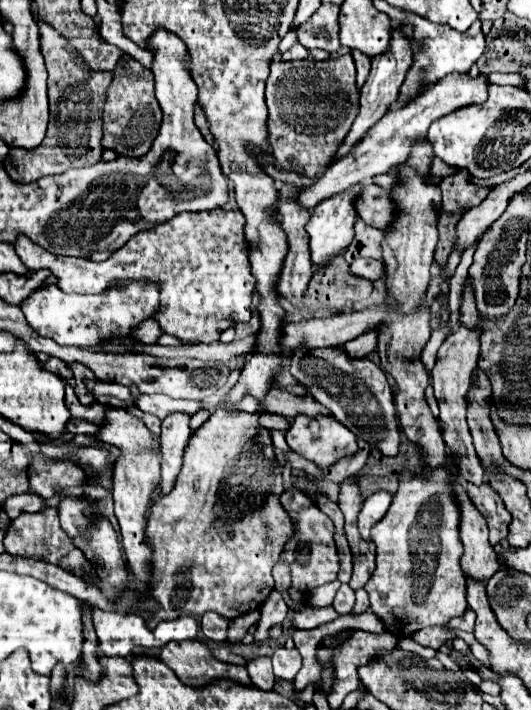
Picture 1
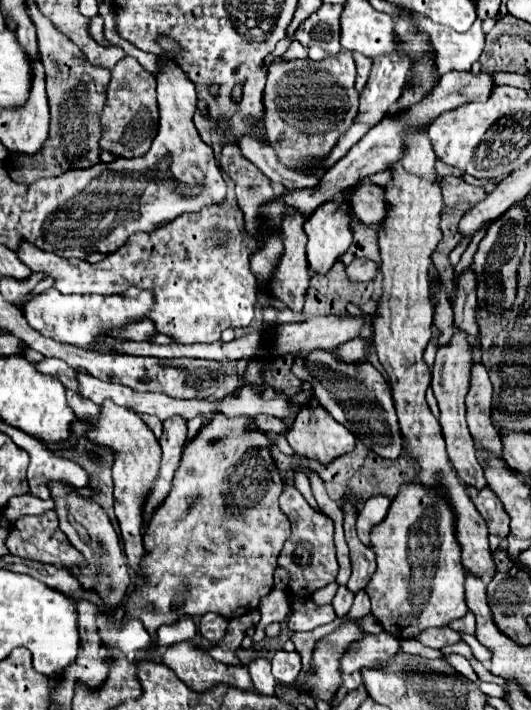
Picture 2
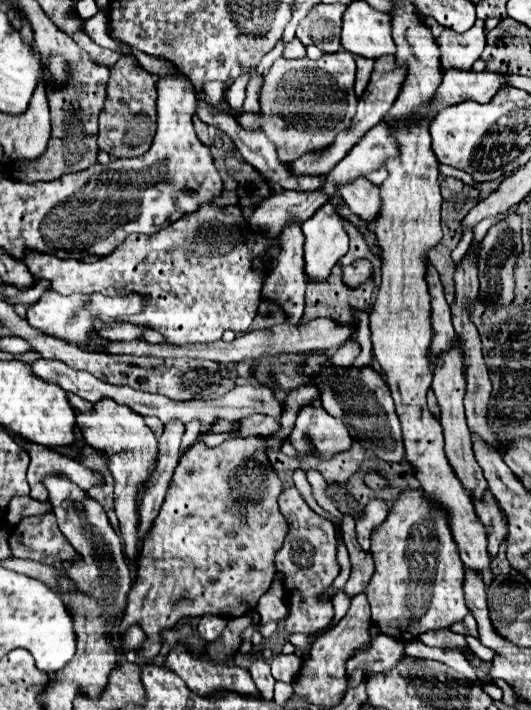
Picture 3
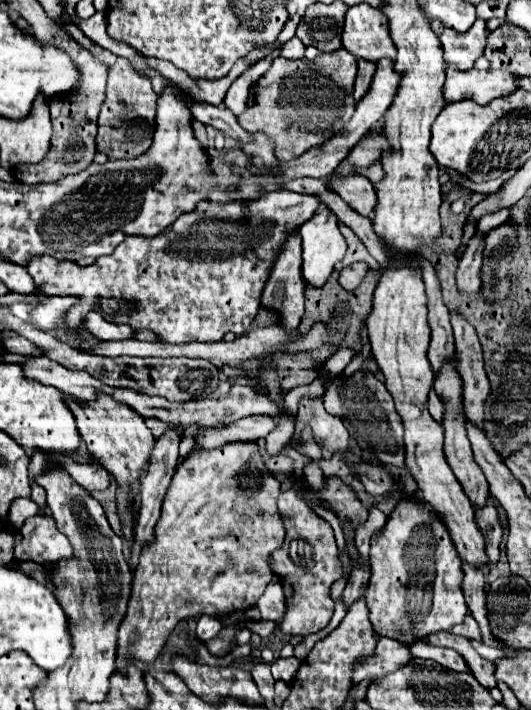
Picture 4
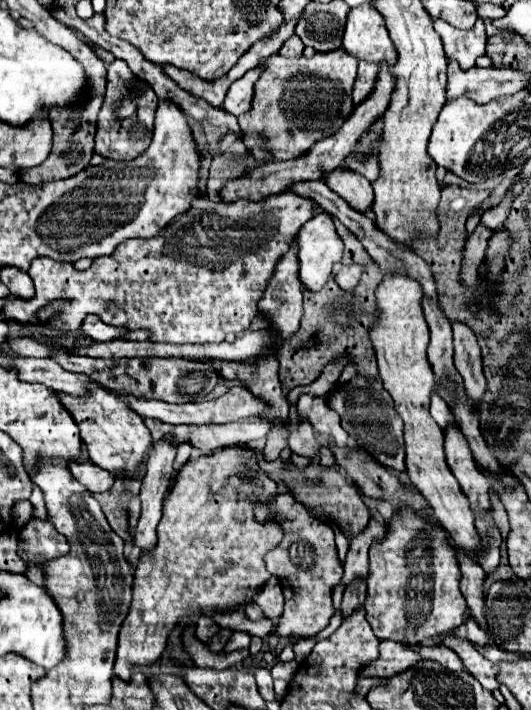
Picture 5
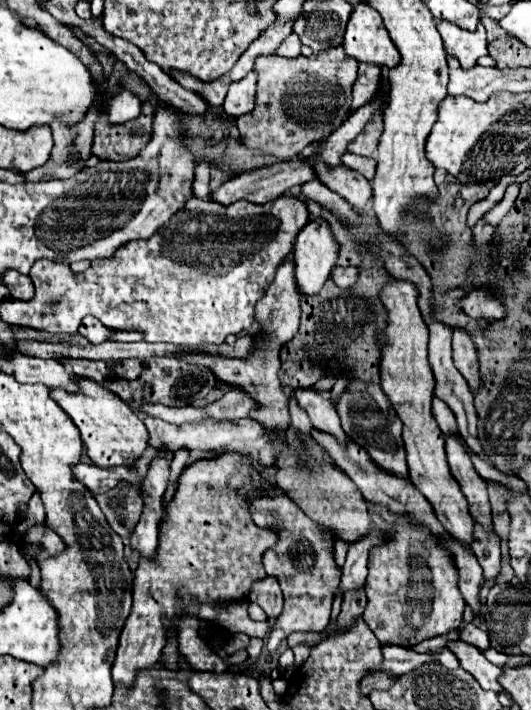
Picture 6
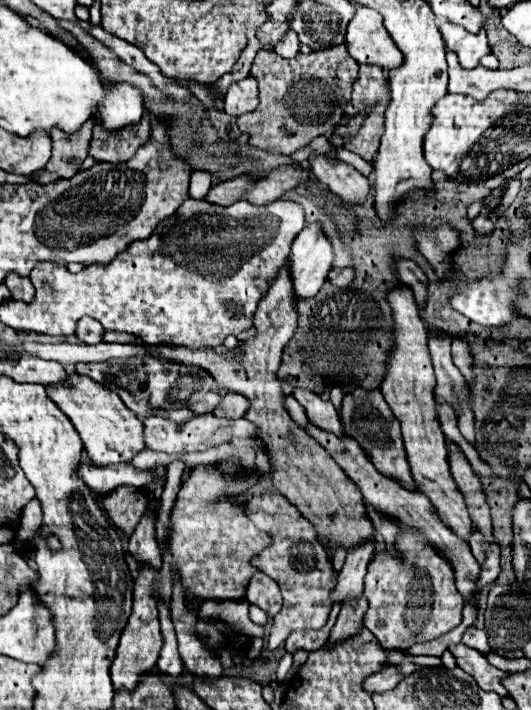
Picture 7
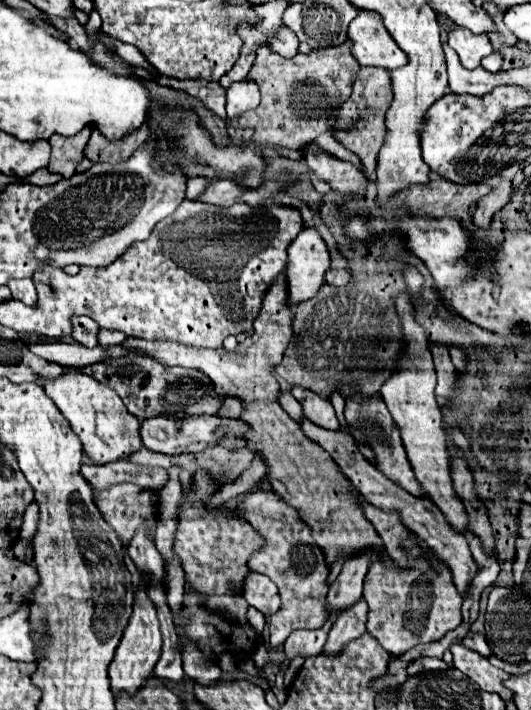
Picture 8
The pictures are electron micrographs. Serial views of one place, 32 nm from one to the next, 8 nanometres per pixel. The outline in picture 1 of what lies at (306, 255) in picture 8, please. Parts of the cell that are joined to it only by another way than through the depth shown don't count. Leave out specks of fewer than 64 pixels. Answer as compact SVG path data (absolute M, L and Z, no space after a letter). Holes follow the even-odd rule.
M364 182L354 184L352 188L338 192L336 196L330 196L328 200L322 200L314 212L312 218L308 222L308 234L310 234L310 252L312 252L312 262L314 264L326 264L330 262L336 254L344 252L346 246L352 242L354 238L354 222L356 222L356 208L352 208L352 200L356 198L356 192L360 192L360 188L364 188Z

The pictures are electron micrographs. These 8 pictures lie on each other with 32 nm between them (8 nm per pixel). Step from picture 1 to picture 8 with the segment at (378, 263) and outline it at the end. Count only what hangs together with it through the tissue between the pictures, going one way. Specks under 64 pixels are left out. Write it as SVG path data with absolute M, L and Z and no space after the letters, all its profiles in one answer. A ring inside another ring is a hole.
M344 268L344 270L328 270L326 274L326 284L330 286L344 286L350 282L350 270Z

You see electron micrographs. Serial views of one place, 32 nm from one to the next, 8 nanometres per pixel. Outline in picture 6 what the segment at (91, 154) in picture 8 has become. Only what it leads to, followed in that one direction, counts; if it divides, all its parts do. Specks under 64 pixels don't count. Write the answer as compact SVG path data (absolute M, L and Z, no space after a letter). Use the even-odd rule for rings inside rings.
M150 92L148 100L142 102L140 116L124 124L112 124L108 120L108 110L102 110L94 128L92 154L114 162L136 158L152 138L152 118L156 106L158 98Z

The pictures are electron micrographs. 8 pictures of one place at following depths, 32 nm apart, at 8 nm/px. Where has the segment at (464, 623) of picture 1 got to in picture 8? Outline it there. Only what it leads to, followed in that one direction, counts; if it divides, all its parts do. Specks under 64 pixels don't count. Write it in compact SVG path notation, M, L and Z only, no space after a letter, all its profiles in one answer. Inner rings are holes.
M470 630L470 632L464 636L462 644L464 644L466 648L470 648L470 650L474 650L474 652L482 654L482 656L486 656L486 658L492 654L492 652L490 652L490 648L488 648L486 636L484 636L482 632L472 632L472 630Z

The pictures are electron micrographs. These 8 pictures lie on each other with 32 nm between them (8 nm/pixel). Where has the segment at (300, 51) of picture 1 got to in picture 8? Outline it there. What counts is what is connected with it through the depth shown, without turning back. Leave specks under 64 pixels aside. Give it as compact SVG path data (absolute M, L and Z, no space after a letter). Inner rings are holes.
M282 28L274 40L270 40L270 48L280 56L292 58L298 54L298 38L290 28Z

